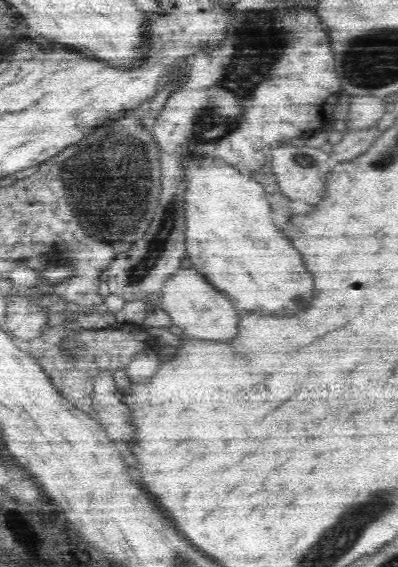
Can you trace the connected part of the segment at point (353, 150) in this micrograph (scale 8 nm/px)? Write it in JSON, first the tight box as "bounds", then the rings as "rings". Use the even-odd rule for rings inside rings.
{"bounds":[327,127,381,162],"rings":[[[377,127],[361,131],[345,131],[339,143],[333,145],[331,152],[327,154],[333,162],[351,160],[363,153],[366,153],[373,145],[373,141],[381,136]]]}

